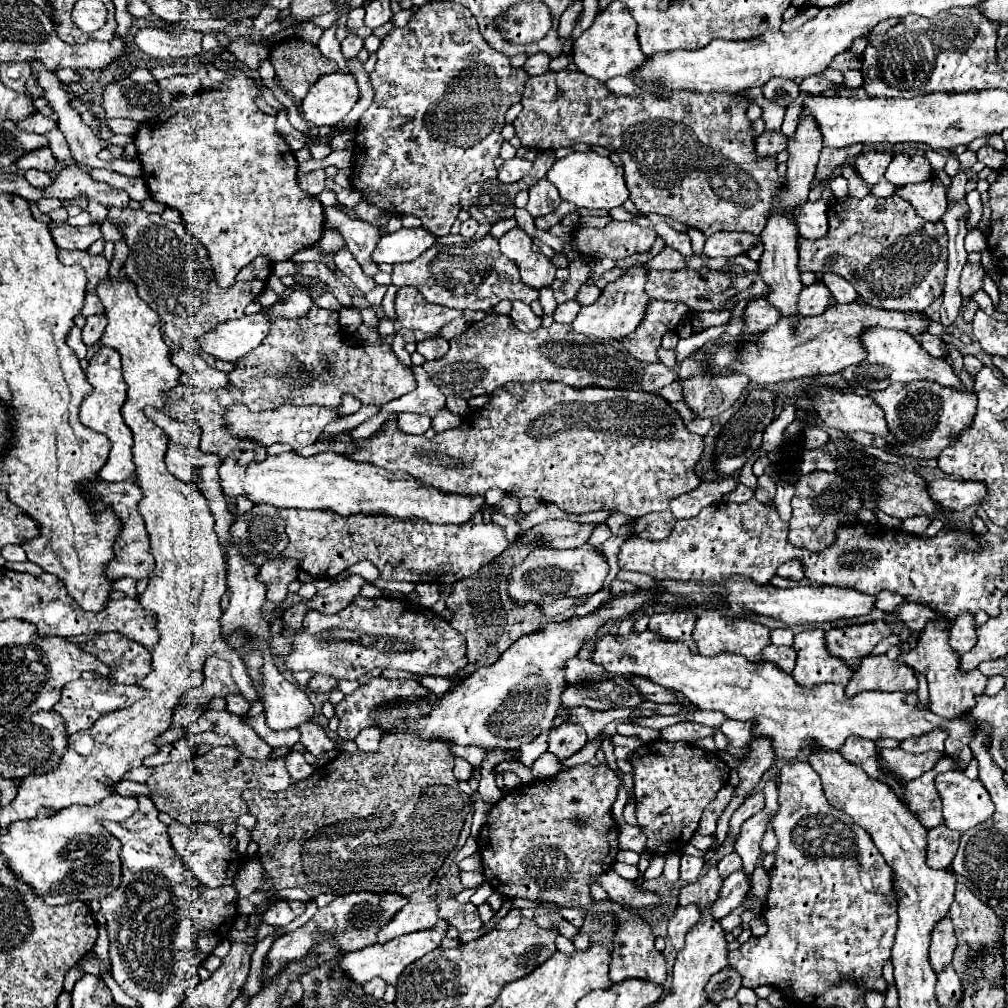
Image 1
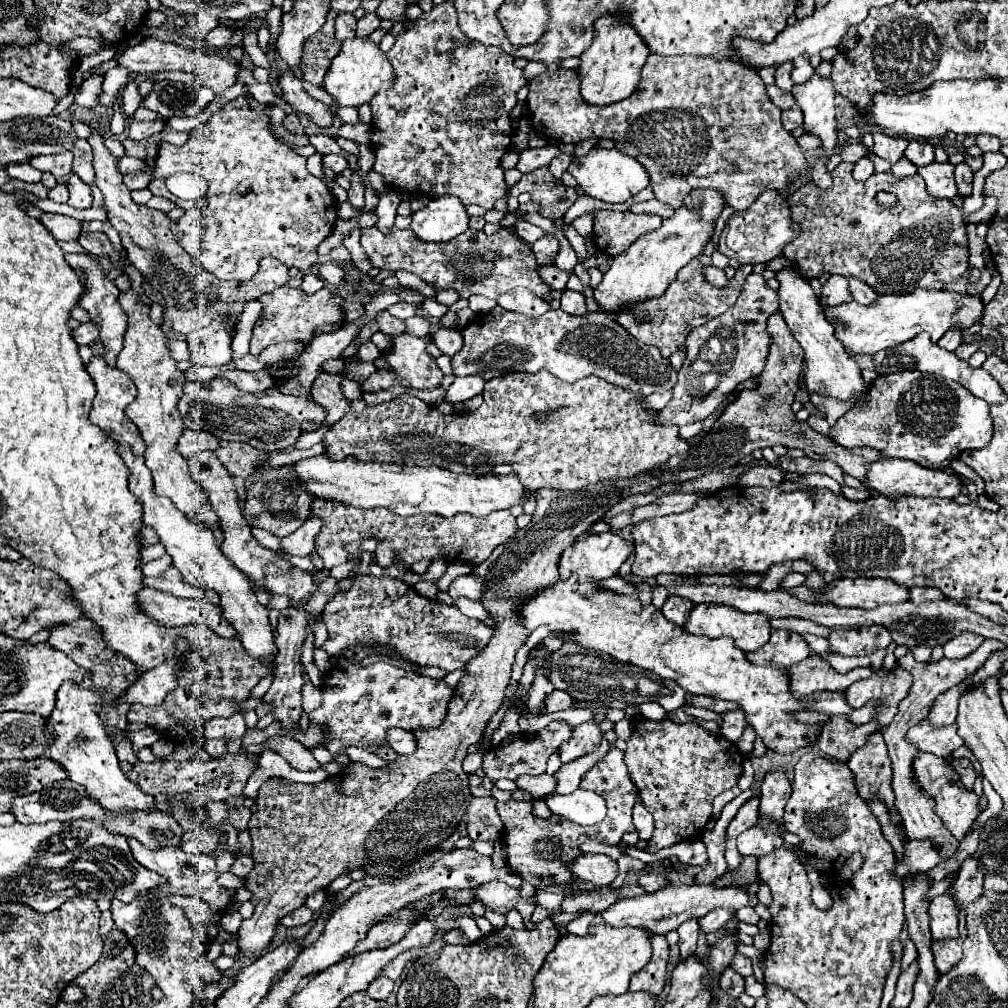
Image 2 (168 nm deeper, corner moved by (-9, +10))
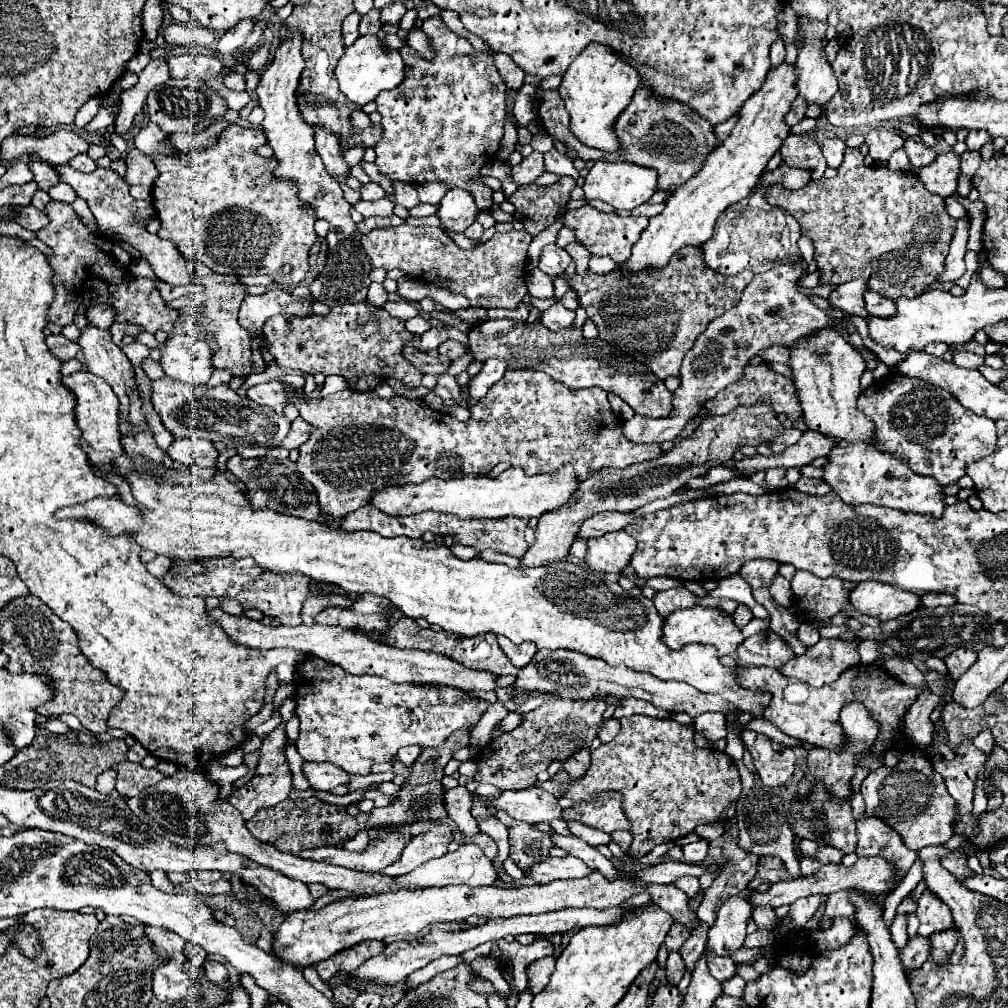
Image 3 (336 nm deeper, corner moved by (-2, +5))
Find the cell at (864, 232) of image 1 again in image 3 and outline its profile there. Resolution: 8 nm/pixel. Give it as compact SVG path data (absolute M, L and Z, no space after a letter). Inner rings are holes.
M847 148L845 160L839 166L839 174L835 178L821 178L817 182L811 180L799 190L783 190L781 186L773 186L767 190L765 198L771 206L789 212L801 224L801 232L813 240L815 262L821 272L819 286L843 284L863 278L869 290L895 300L899 296L915 298L923 294L929 290L935 278L943 274L955 220L947 214L943 198L927 192L923 182L919 182L919 176L911 170L893 172L883 166L867 168L859 148Z

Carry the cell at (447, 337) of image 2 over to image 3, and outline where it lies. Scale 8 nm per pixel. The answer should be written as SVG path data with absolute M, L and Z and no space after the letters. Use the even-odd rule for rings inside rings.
M447 340L437 350L439 350L439 354L447 356L449 360L455 360L455 358L459 358L459 356L465 354L465 346L461 342L457 342L457 340Z

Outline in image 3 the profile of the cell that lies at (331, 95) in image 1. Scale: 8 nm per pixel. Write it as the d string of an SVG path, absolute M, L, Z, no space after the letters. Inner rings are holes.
M361 36L355 44L345 48L345 54L341 56L335 76L339 80L339 90L345 94L345 98L357 106L365 106L367 102L373 102L381 90L397 88L403 82L403 60L397 50L385 48L377 36Z

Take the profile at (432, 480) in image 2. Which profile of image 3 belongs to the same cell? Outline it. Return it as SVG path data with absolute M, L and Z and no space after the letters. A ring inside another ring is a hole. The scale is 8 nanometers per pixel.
M571 466L561 468L557 474L537 474L527 476L521 468L507 468L501 476L463 476L463 478L429 478L421 484L403 484L403 486L387 486L377 490L371 498L371 504L383 510L389 516L413 516L419 512L445 512L455 514L459 518L501 518L501 516L517 516L517 518L539 518L547 510L555 510L565 504L571 494L577 490L575 470Z

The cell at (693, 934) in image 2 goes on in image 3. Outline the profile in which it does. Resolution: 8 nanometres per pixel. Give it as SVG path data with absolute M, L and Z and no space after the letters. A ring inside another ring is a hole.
M679 950L669 952L669 960L667 960L667 980L677 984L685 974L685 966L683 966L683 958L679 954Z

